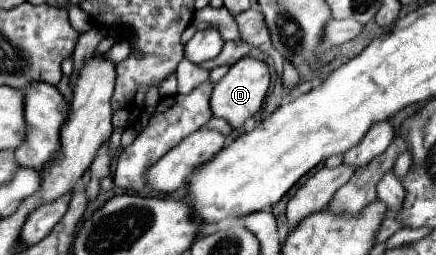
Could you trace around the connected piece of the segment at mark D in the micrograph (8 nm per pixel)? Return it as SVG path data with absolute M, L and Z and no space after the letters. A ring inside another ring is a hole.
M242 57L214 85L214 93L212 93L212 99L210 99L214 117L226 119L234 129L242 127L244 121L250 119L262 107L262 101L264 101L264 97L268 93L268 87L270 87L270 71L268 71L268 65L264 61L258 61L258 59L252 59L252 57Z

